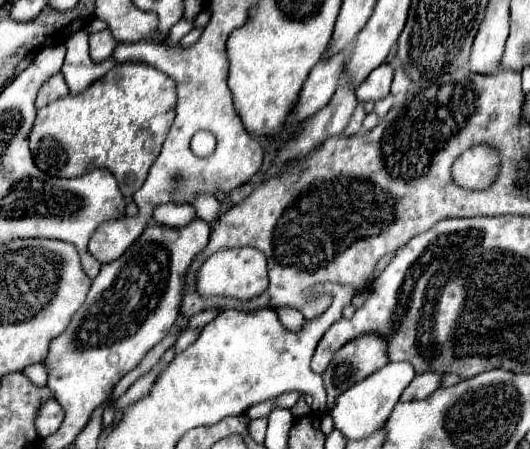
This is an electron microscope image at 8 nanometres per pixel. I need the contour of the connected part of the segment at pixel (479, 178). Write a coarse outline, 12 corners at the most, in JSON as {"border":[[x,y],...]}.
{"border":[[468,148],[452,166],[460,188],[488,190],[498,178],[500,152]]}

